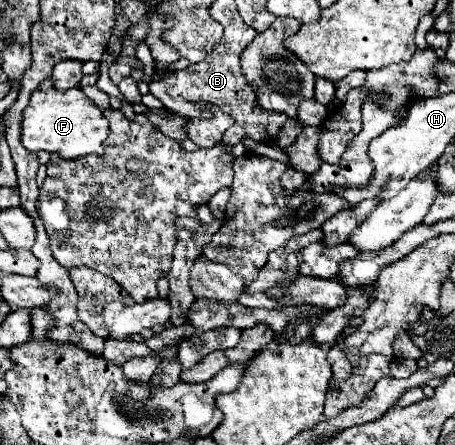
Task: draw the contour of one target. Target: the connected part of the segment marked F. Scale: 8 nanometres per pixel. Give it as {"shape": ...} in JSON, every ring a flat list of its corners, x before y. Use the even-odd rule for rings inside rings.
{"shape":[[70,88,64,92,56,90,34,90,30,104,22,114,22,136,20,142,30,152,56,152,64,160,74,160,86,154,102,154,104,140,108,136,108,122,102,110,80,90]]}

